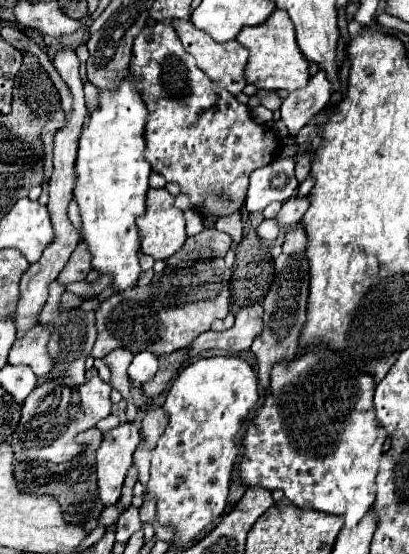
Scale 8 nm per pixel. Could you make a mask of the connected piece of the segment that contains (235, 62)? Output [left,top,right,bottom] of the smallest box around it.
[173,21,249,95]

